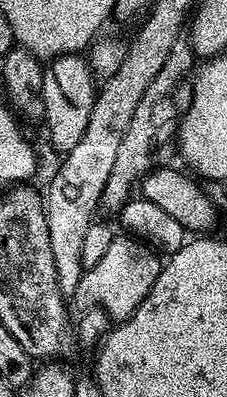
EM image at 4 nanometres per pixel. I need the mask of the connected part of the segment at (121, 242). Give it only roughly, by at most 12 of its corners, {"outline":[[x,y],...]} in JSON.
{"outline":[[128,234],[84,269],[83,294],[110,321],[128,320],[162,257]]}

